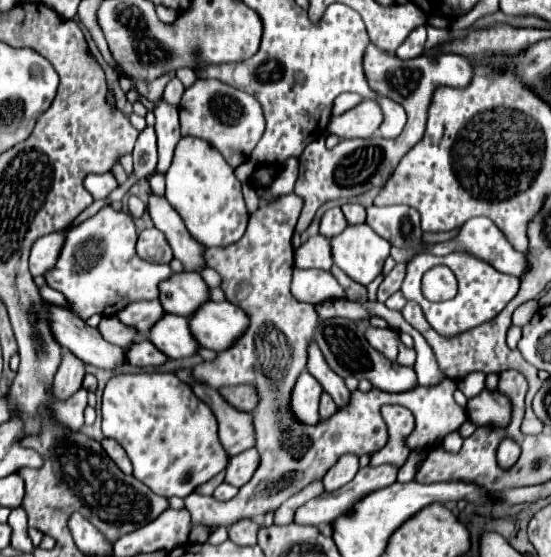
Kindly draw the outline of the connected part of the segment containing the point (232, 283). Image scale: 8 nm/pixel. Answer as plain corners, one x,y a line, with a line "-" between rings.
294,193
276,197
270,203
258,207
248,221
244,237
228,247
210,247
204,251
206,265
218,271
222,277
222,291
226,301
242,307
250,319
250,327
234,347
218,351
212,361
202,361
194,367
194,379
208,383
210,387
252,383
258,389
260,403
254,411
256,427
256,449
262,457
260,467
254,477
238,491
230,501
216,501
214,497
204,497
192,493
184,499
186,509
192,515
192,525
202,523
208,527
230,527
240,519
252,519
268,511
278,509
288,497
296,495
314,479
322,479
326,471
344,453
376,453
388,443
388,427
380,415
384,405
402,405
412,411
416,425
406,439
410,449
426,449
458,429
468,417
466,409
460,407
452,393
456,391
456,381
444,379
434,387
416,387
406,393
384,393
380,389
362,393
352,391
350,403
338,409
330,419
320,421
314,427
300,425
290,413
290,391
298,375
306,369
306,347
312,339
314,327
318,325
316,305
302,303
292,297
290,281
294,269
294,249
292,233
302,209
302,199

